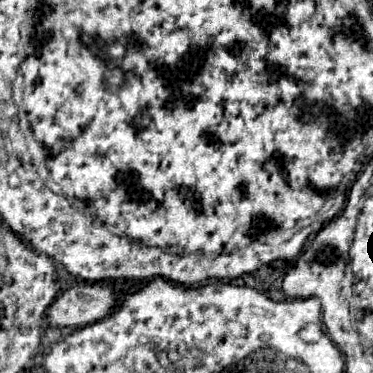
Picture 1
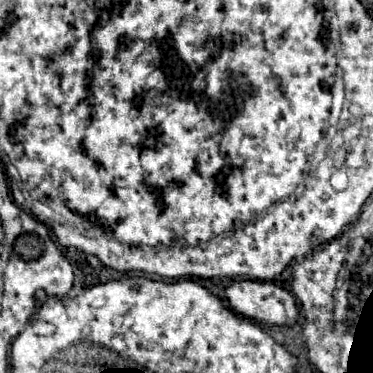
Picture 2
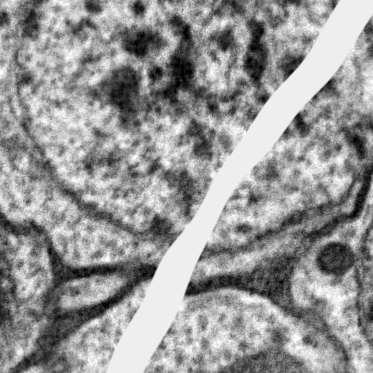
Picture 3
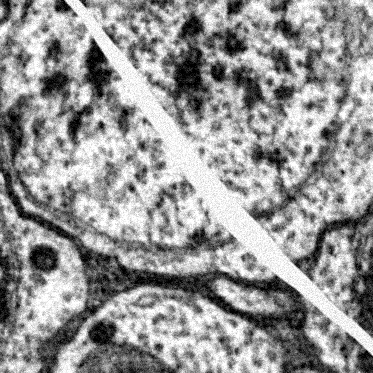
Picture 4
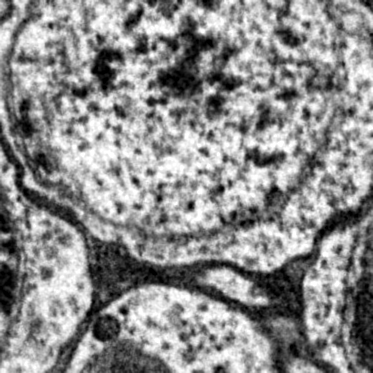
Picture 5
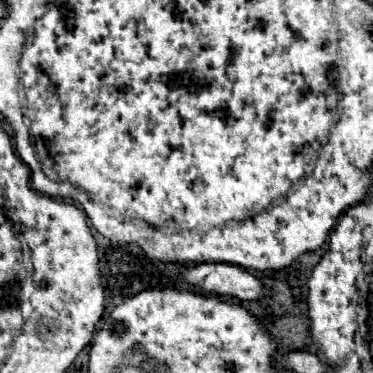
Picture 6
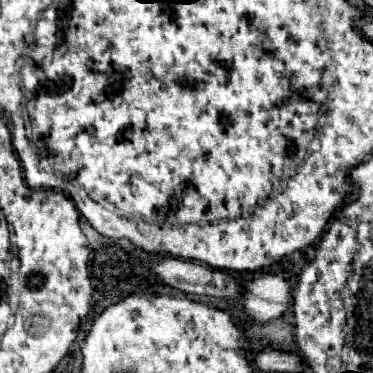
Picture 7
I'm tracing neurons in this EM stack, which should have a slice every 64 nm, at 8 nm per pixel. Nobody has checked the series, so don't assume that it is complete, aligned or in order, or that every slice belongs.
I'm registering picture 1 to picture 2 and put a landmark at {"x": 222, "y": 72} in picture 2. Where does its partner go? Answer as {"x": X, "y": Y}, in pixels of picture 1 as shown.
{"x": 138, "y": 73}

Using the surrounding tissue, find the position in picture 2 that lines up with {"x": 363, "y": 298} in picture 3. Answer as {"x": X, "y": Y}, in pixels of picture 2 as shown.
{"x": 0, "y": 286}

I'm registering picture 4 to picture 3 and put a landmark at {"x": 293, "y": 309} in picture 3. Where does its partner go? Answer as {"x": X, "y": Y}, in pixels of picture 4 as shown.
{"x": 84, "y": 308}

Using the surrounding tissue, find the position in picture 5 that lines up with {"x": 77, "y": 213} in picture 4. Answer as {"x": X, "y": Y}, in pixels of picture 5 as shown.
{"x": 85, "y": 205}

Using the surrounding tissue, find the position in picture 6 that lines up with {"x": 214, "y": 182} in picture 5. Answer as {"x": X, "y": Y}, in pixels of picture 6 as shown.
{"x": 222, "y": 181}

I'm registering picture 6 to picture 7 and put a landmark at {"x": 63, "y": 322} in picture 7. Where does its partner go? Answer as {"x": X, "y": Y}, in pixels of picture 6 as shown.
{"x": 74, "y": 324}

